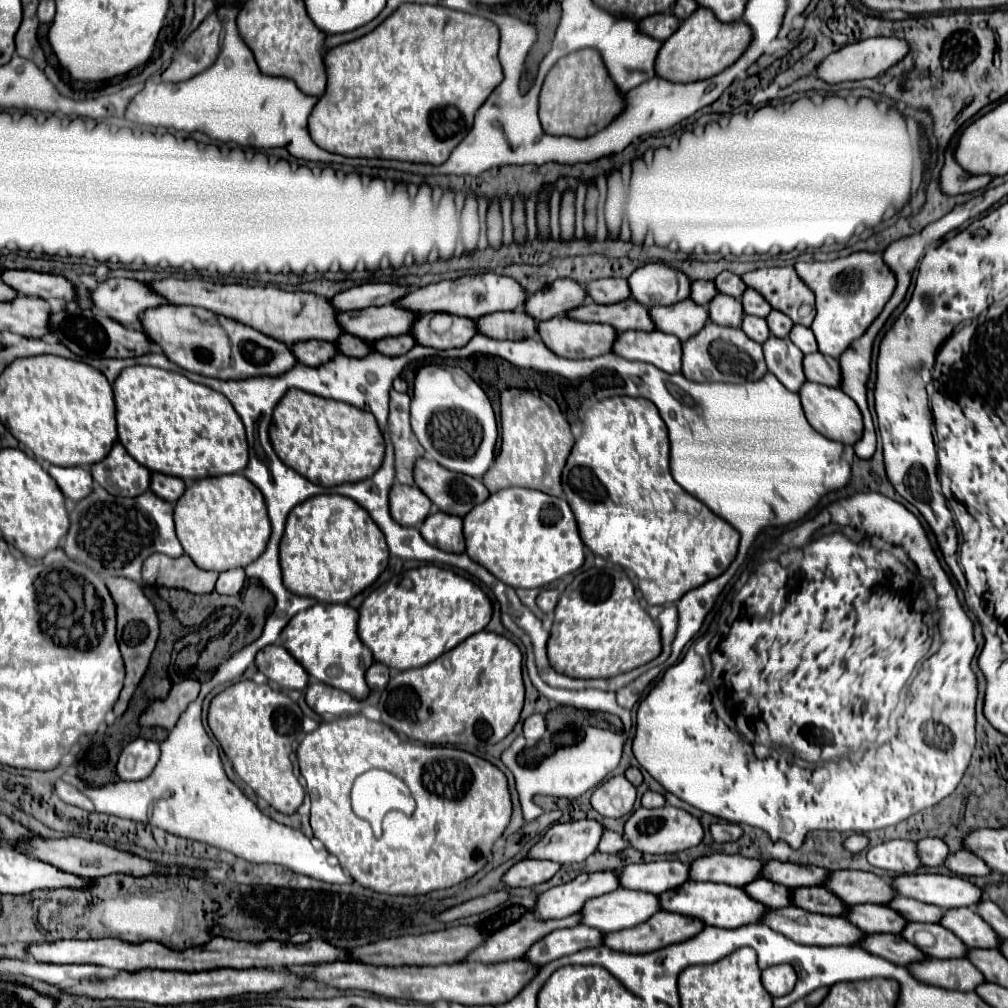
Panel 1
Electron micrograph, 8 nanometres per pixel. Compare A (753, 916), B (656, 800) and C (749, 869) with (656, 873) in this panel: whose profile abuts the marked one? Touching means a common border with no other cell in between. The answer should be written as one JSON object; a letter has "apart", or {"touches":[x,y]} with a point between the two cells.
{"A":{"touches":[673,888]},"B":"apart","C":{"touches":[687,872]}}

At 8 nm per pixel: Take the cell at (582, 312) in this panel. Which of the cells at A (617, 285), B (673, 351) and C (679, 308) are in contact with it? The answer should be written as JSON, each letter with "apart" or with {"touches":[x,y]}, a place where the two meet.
{"A":{"touches":[607,303]},"B":{"touches":[636,330]},"C":{"touches":[651,319]}}

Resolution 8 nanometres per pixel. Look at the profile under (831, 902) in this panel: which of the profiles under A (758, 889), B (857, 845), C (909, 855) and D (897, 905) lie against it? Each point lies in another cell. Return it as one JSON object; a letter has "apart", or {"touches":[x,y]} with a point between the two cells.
{"A":{"touches":[790,896]},"B":"apart","C":"apart","D":"apart"}

